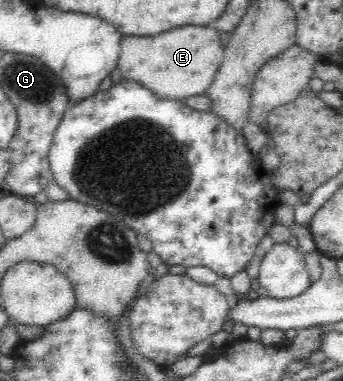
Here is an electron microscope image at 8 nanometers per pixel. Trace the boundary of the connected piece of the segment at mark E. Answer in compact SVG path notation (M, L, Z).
M185 25L153 37L123 37L116 67L125 79L139 81L155 95L170 99L185 99L201 95L213 83L213 77L224 57L220 31L213 27Z

